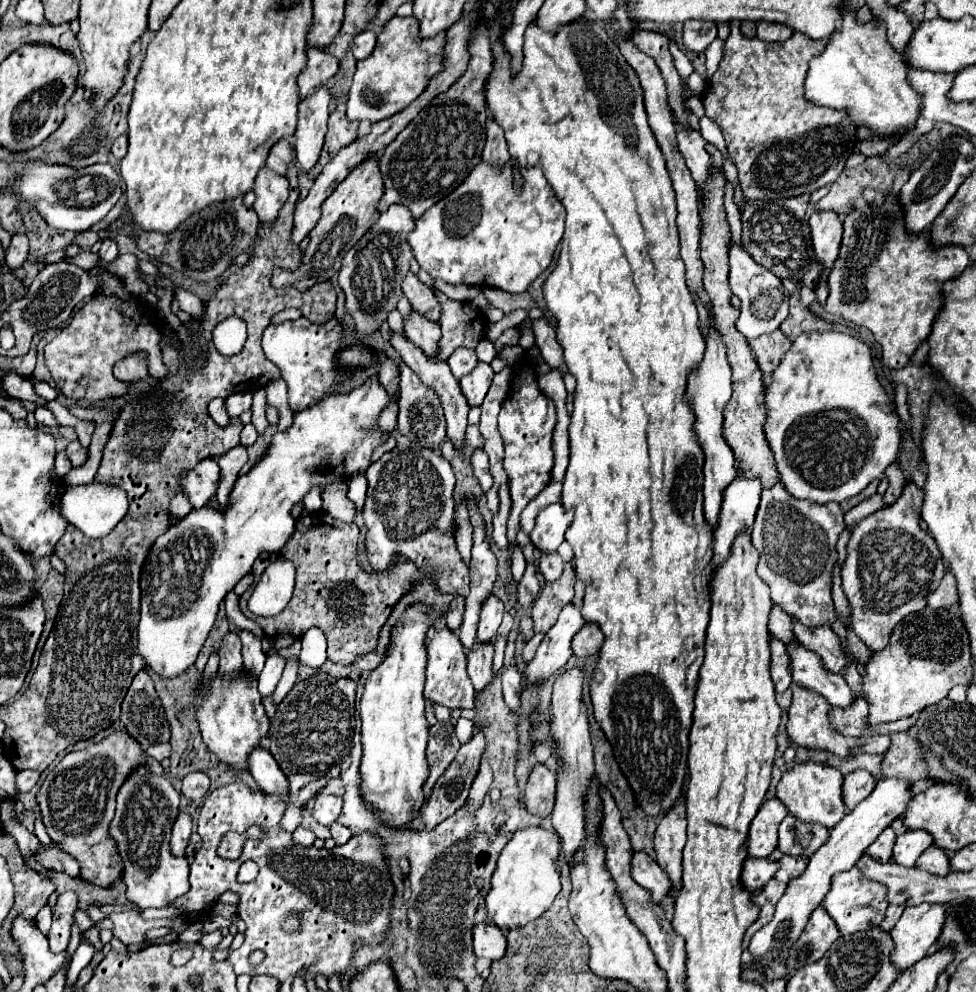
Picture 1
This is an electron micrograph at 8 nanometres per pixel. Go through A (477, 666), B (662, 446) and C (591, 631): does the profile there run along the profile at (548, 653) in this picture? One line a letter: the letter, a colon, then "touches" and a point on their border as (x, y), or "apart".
A: apart
B: touches (582, 616)
C: touches (573, 636)

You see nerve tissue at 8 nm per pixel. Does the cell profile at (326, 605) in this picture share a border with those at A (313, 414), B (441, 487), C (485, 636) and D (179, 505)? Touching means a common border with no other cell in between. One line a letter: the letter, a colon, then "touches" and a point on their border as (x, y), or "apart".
A: touches (291, 536)
B: touches (396, 563)
C: apart
D: apart

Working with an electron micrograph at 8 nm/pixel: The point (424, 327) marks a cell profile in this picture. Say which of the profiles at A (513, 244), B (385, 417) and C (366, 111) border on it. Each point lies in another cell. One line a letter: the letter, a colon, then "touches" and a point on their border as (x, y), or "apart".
A: apart
B: apart
C: apart

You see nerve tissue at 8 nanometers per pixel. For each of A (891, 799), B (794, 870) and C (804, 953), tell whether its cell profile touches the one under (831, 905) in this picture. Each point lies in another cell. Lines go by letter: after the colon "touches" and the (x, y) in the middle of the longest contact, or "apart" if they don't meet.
A: touches (830, 881)
B: apart
C: touches (831, 918)

